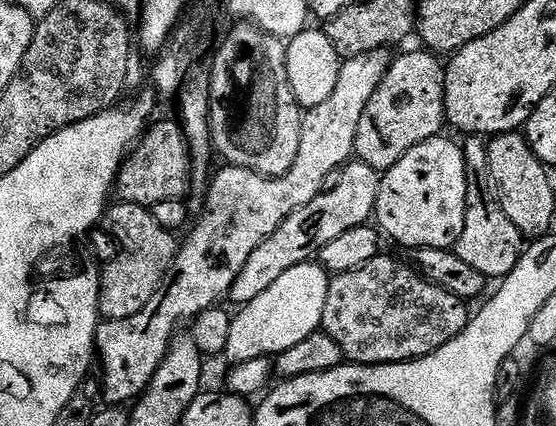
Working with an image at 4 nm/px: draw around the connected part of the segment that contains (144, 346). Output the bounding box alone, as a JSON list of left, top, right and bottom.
[95,49,392,405]

